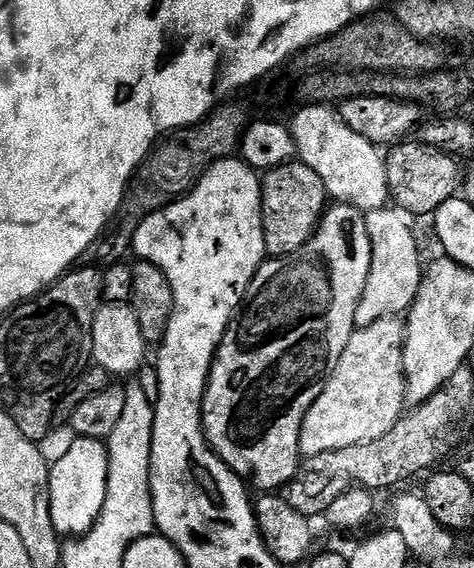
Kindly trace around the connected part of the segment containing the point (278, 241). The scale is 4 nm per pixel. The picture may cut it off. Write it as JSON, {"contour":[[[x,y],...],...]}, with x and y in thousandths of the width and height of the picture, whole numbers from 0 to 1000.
{"contour":[[[637,285],[595,289],[553,312],[555,326],[555,417],[563,435],[563,451],[608,451],[665,408],[675,384],[694,364],[694,343],[688,324],[671,310],[667,299]]]}

